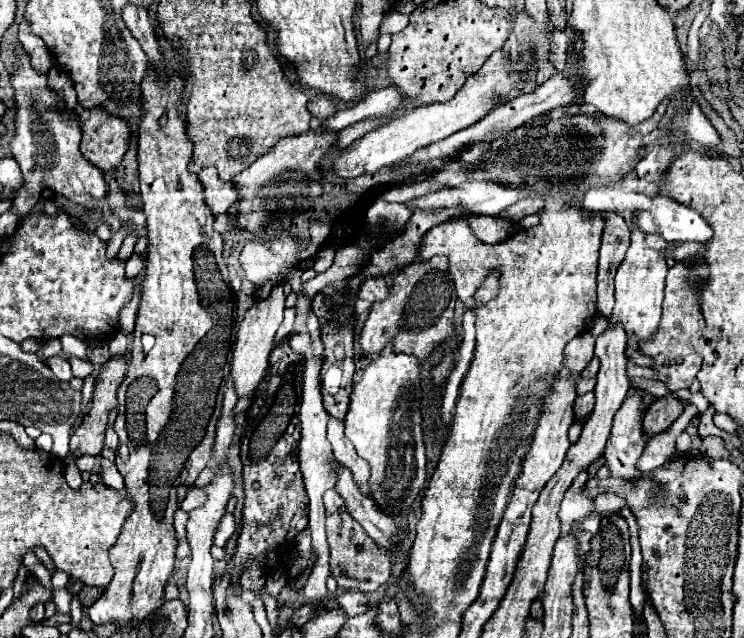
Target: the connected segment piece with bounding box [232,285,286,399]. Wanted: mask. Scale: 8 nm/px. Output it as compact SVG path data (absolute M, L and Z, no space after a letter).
M282 285L274 287L268 299L256 303L254 307L250 307L246 311L246 315L238 327L236 341L234 341L234 359L232 359L232 381L234 381L234 389L236 389L238 399L250 397L266 373L268 357L272 351L272 343L274 343L274 333L278 331L278 327L282 323L284 301L286 301L286 297L282 293Z

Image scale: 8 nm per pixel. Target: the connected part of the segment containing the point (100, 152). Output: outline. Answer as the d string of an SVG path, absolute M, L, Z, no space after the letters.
M78 105L76 111L82 123L82 155L104 173L118 169L128 149L128 123L120 117L108 117L100 109L86 111Z

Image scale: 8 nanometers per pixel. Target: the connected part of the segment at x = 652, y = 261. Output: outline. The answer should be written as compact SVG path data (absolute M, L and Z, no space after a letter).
M636 227L632 229L632 239L630 247L626 251L626 257L622 265L616 271L616 305L614 313L610 317L612 325L622 325L626 335L634 335L638 345L646 339L652 339L658 331L660 317L662 317L662 299L664 299L664 279L666 279L666 261L660 255L660 251L668 243L658 237L658 235L646 235L638 231Z

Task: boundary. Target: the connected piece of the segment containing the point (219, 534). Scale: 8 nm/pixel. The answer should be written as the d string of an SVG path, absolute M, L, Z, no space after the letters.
M226 513L222 519L220 519L220 525L214 533L214 545L218 547L224 547L224 543L228 541L228 537L234 533L234 515L232 513Z

